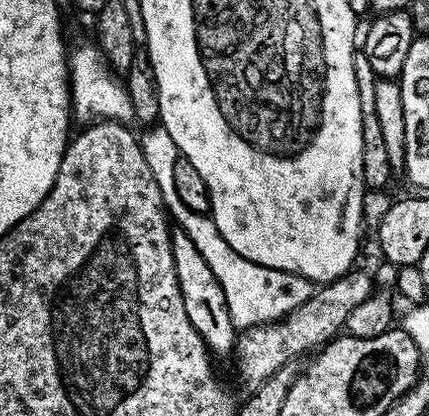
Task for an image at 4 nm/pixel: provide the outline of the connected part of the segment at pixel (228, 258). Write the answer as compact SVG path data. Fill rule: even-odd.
M161 125L149 126L141 132L140 146L150 173L158 183L160 194L163 196L165 210L173 222L186 231L193 240L194 247L202 254L202 259L210 266L210 271L218 279L219 285L226 295L227 309L230 311L232 322L239 330L250 329L256 325L265 325L271 321L280 320L286 314L297 309L308 301L314 292L313 282L306 280L297 273L284 272L281 269L262 267L252 260L238 255L236 251L222 238L218 227L213 223L209 214L192 212L186 203L182 202L174 188L174 166L179 157L179 149L170 133Z

